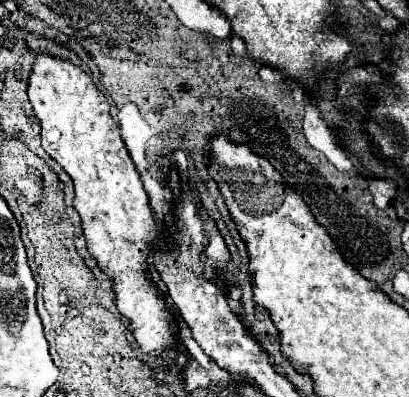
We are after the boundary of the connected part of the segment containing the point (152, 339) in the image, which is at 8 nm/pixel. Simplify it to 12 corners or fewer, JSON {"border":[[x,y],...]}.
{"border":[[40,53],[28,97],[88,251],[146,355],[178,363],[148,279],[148,193],[106,95]]}

